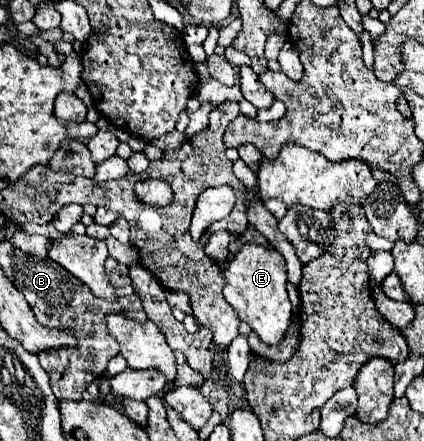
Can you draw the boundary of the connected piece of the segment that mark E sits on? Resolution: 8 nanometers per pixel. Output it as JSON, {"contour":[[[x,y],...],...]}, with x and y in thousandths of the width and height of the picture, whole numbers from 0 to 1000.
{"contour":[[[575,553],[566,571],[542,590],[528,612],[528,671],[552,694],[566,726],[585,730],[613,771],[627,780],[656,780],[684,730],[684,680],[675,662],[675,599],[670,580],[646,558]]]}

